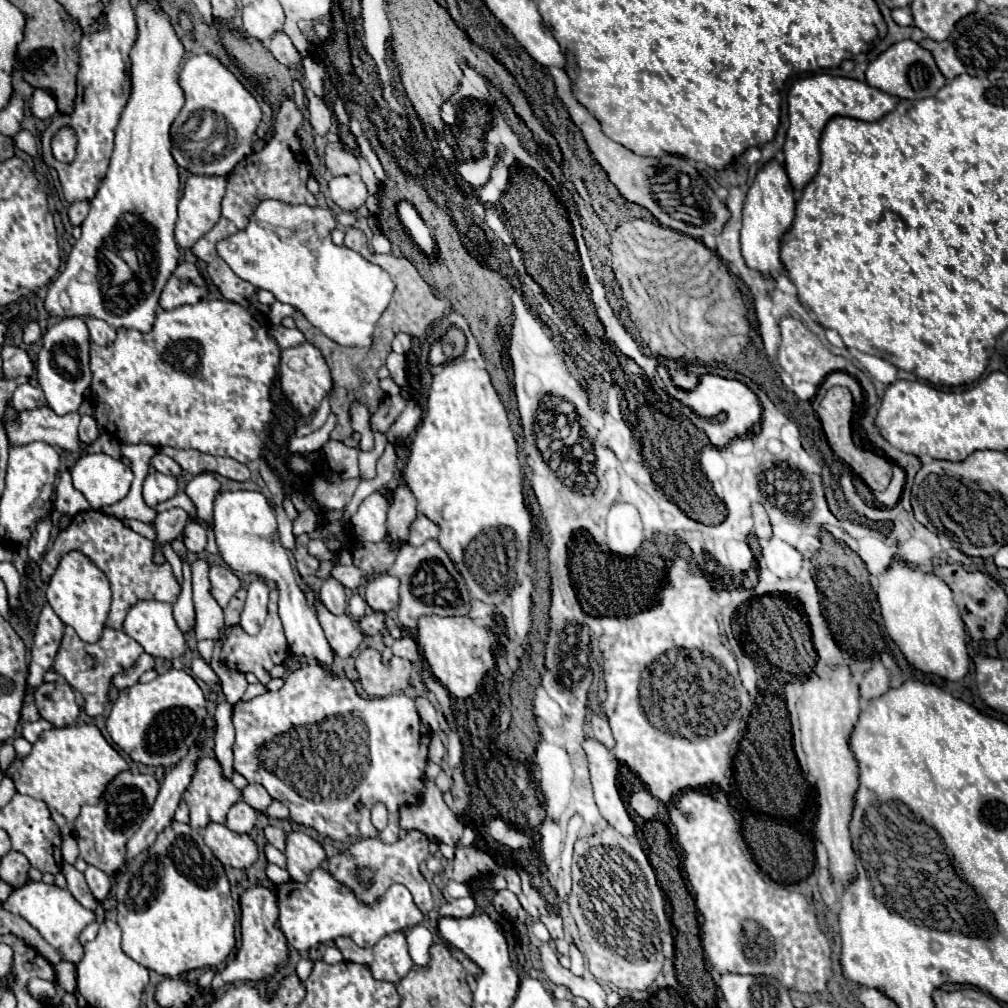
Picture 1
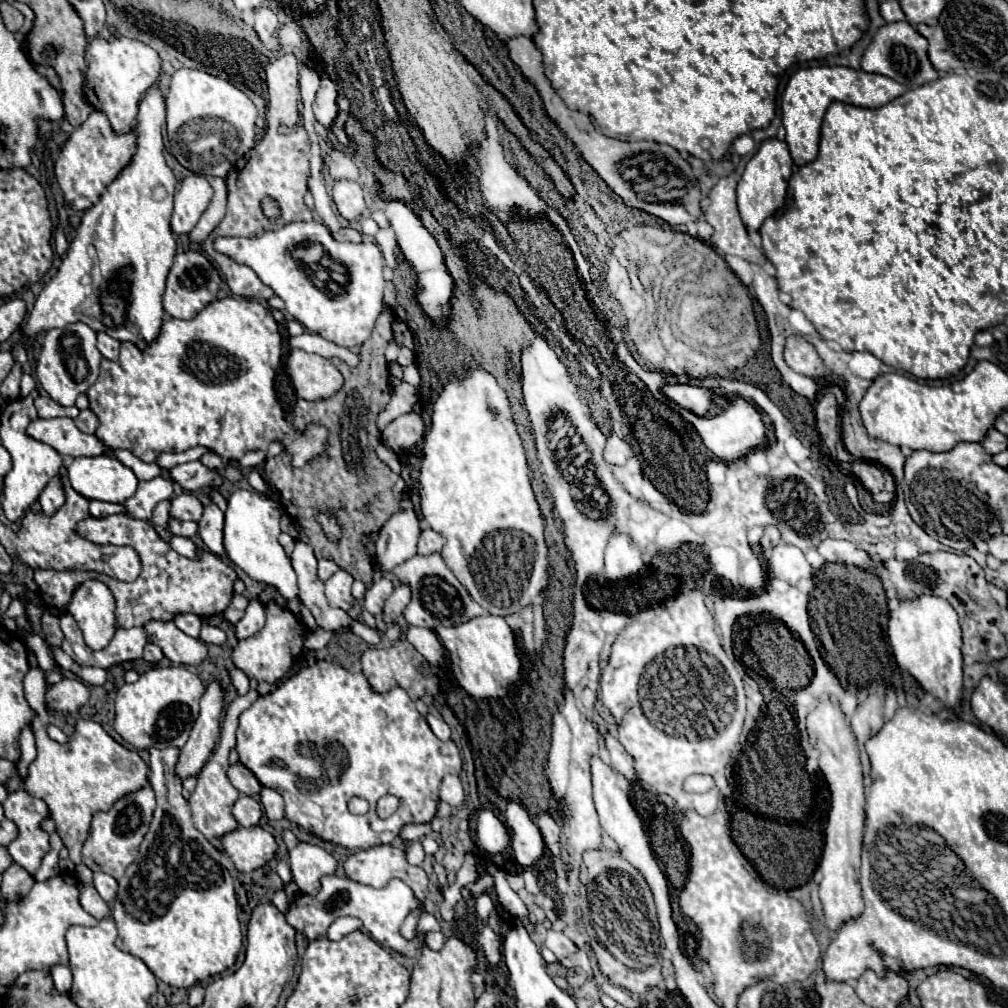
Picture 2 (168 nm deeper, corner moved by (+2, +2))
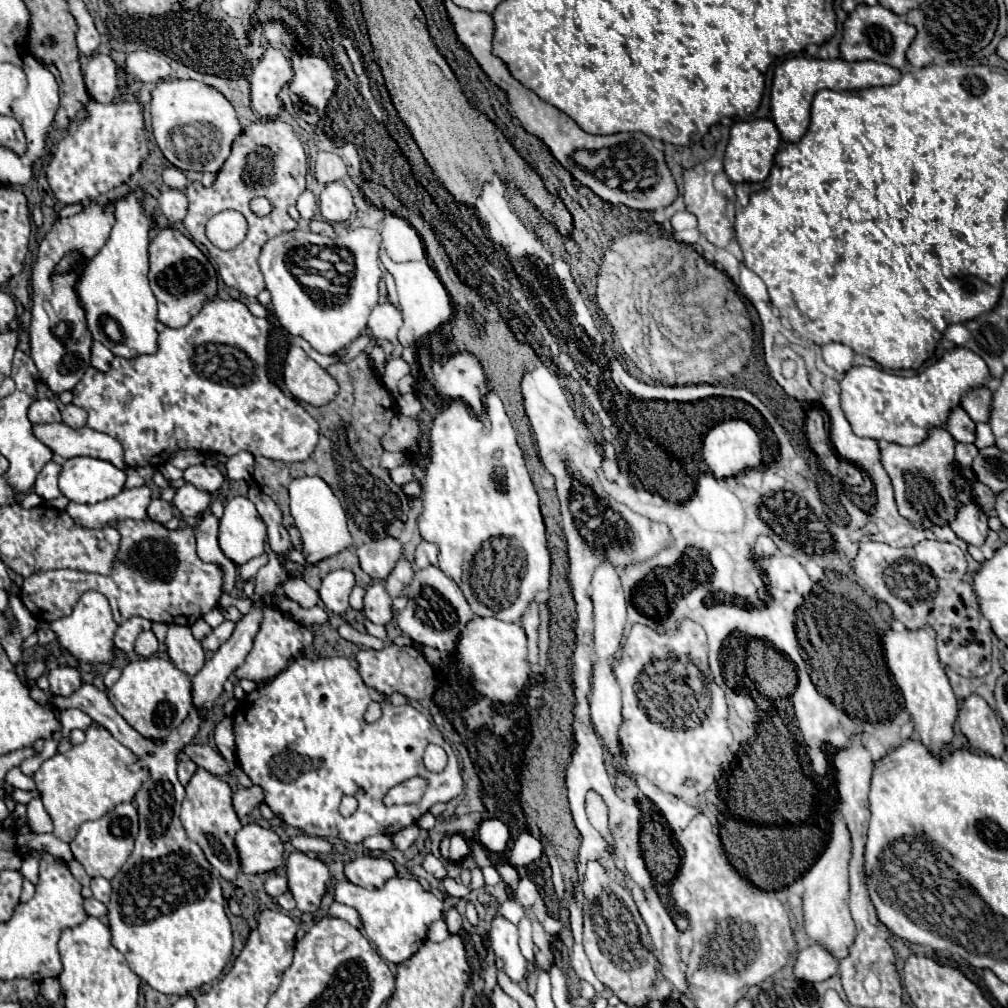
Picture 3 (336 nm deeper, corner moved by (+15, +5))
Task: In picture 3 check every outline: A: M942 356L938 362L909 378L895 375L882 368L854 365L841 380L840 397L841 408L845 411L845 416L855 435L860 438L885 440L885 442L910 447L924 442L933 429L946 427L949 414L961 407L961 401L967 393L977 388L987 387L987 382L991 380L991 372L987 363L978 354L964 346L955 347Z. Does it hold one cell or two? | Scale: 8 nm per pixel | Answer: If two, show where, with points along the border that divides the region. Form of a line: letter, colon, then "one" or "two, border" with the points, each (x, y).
A: one

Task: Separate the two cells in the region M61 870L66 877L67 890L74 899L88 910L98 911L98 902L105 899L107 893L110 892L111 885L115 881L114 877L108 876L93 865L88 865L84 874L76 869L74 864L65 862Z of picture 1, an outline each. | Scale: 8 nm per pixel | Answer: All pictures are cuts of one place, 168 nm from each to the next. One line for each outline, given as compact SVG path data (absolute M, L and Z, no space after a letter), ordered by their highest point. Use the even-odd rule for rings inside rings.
M65 862L61 870L64 877L66 877L67 890L74 896L74 899L81 903L82 906L87 907L88 910L98 911L98 902L86 884L84 874L76 869L74 864Z
M88 865L84 871L86 884L90 888L92 895L96 898L97 902L105 899L107 893L111 890L111 885L114 884L114 877L108 876L101 869Z

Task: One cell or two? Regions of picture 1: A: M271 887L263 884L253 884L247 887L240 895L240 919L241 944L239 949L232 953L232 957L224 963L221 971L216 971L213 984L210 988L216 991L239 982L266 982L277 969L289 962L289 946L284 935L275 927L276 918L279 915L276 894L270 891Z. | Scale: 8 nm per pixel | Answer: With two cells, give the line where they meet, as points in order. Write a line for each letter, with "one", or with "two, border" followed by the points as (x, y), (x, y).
A: one

